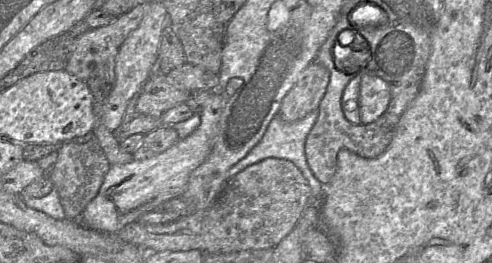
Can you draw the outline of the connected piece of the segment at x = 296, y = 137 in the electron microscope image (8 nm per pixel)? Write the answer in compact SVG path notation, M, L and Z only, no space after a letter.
M311 111L306 117L297 120L295 122L284 121L278 114L274 116L269 126L267 127L261 141L239 162L232 166L227 177L231 178L237 173L244 170L246 167L262 161L266 158L279 158L291 161L299 170L302 172L303 176L307 180L312 194L313 203L317 203L318 199L321 197L323 192L323 185L312 173L310 167L308 166L306 155L305 155L305 141L310 130L314 126L318 117L318 111Z

